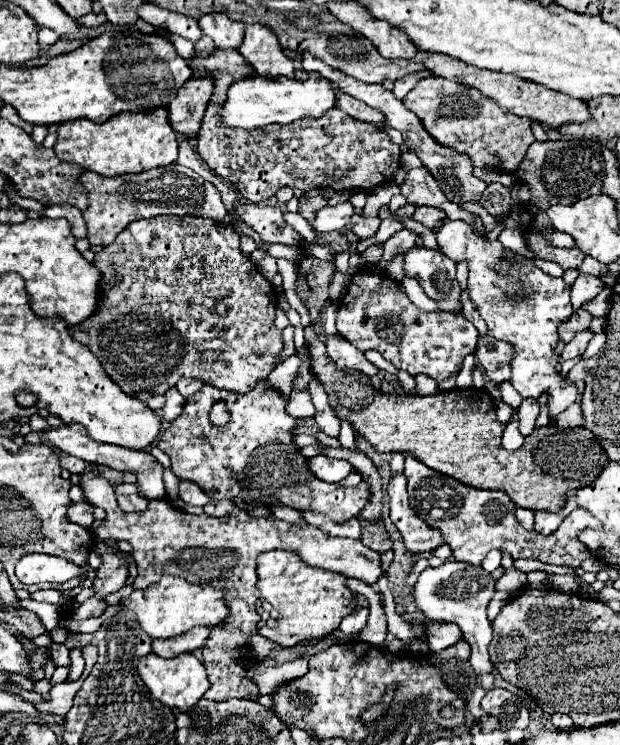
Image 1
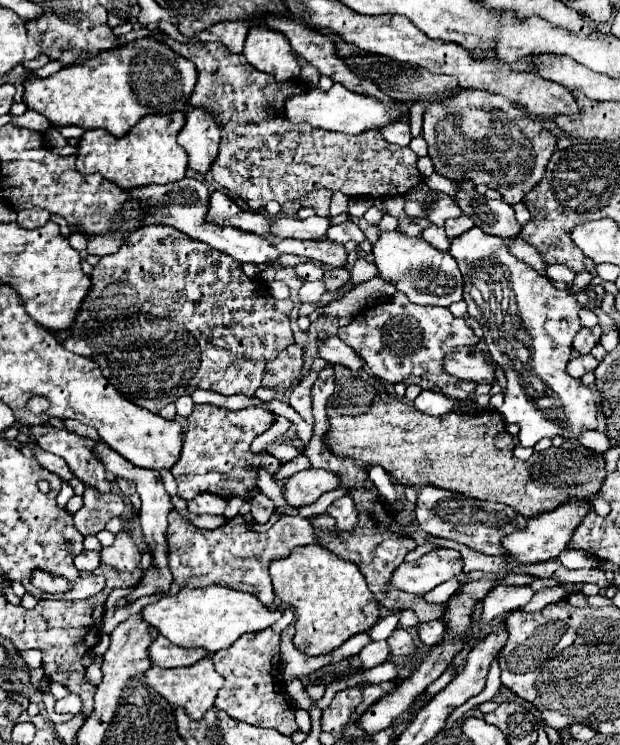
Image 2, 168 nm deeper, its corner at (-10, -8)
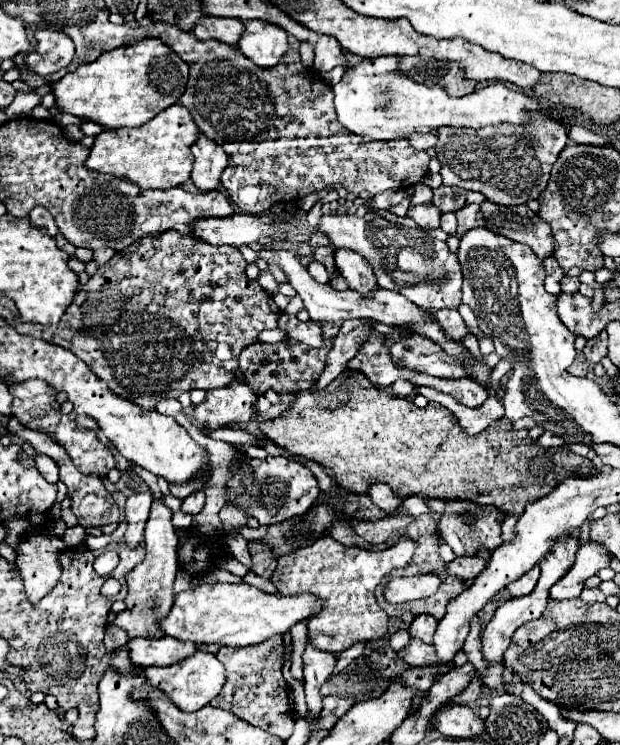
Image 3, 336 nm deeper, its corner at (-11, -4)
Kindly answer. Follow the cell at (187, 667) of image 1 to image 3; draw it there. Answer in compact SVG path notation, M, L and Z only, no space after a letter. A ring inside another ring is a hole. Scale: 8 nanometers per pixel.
M197 650L193 656L179 660L173 666L149 666L145 668L145 678L149 680L149 684L153 688L159 688L161 692L167 694L167 698L183 712L195 712L203 706L207 706L223 688L225 684L225 668L223 664L217 660L215 654L207 652L207 650Z

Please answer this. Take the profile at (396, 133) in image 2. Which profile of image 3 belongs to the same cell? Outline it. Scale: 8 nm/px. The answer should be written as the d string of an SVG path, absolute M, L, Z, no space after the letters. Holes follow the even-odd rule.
M411 134L409 144L419 150L431 150L437 144L437 136L435 134Z

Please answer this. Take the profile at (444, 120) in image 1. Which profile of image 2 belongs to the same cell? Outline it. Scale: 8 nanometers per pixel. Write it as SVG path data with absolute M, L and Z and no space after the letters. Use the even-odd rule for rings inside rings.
M460 90L448 98L428 100L422 138L428 142L428 156L432 158L438 174L450 180L472 180L474 184L486 184L488 188L498 190L508 204L520 202L524 194L528 194L542 180L546 164L556 150L556 136L552 136L540 122L518 110L510 100L484 90Z

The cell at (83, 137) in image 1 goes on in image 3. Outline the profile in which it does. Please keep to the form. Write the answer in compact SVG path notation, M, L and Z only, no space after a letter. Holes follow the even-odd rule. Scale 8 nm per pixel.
M173 104L139 128L105 130L99 136L95 136L95 144L91 146L91 154L85 160L85 166L89 170L129 178L141 188L167 190L181 186L189 180L193 166L191 144L195 144L197 138L199 128L193 122L187 108L183 108L181 104Z

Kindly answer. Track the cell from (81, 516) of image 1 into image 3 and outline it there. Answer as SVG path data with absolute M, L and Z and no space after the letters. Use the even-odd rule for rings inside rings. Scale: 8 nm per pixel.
M11 416L9 422L7 422L7 430L9 430L13 436L21 438L23 442L31 444L31 446L35 448L35 452L45 454L45 456L49 456L49 458L53 458L53 460L57 462L57 466L59 466L59 478L61 478L61 482L67 486L67 494L71 496L71 510L73 510L73 514L77 516L77 520L79 520L79 524L81 524L83 528L89 528L89 526L91 526L91 528L103 528L105 524L119 522L119 508L117 508L113 496L111 496L111 494L107 492L107 488L103 486L103 482L101 482L97 476L85 476L85 474L81 474L81 472L73 466L69 454L65 452L65 448L61 448L59 444L55 444L55 442L51 440L51 436L39 434L39 432L31 430L31 428L25 428L25 426L19 424L19 420L15 420L13 416Z

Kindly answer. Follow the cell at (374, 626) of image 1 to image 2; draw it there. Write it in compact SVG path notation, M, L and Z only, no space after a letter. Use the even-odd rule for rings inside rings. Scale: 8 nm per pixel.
M404 628L394 630L386 642L390 646L390 654L394 654L394 656L398 656L398 654L412 654L416 650L410 634Z

